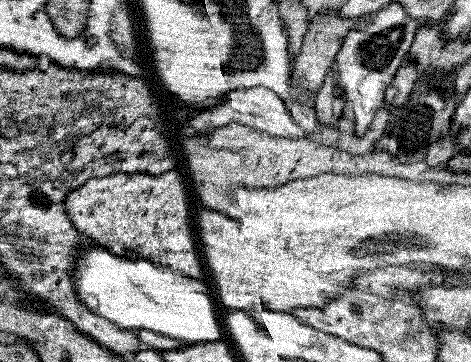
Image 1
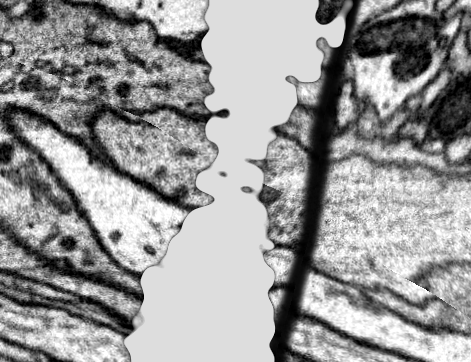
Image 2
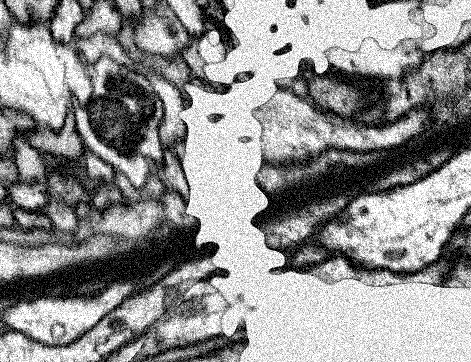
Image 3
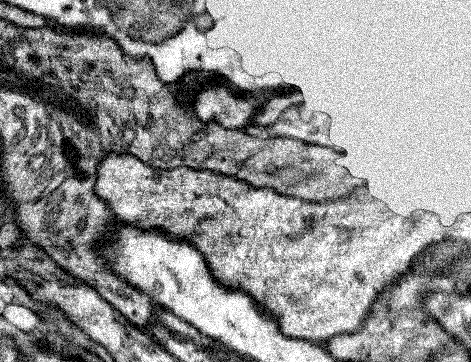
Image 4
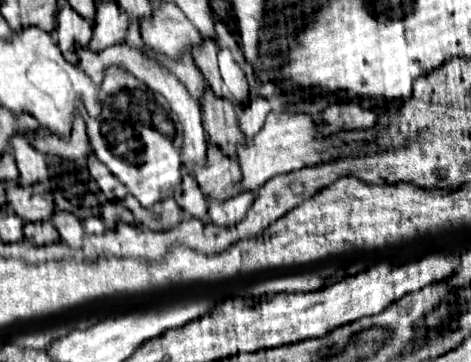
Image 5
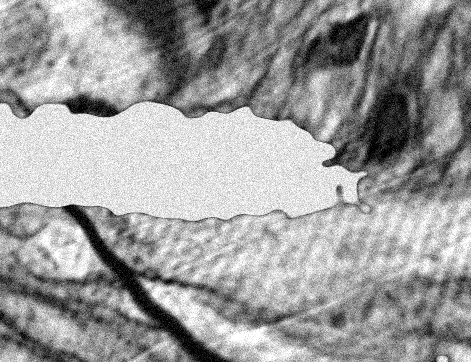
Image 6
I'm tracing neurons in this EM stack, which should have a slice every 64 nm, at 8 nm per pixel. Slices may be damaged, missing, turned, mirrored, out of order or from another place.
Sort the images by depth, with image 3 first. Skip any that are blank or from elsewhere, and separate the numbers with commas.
3, 5, 2, 6, 1, 4

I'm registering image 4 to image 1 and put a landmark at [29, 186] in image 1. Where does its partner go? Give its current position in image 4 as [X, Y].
[64, 133]

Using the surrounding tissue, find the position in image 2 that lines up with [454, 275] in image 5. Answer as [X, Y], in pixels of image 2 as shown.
[129, 285]

